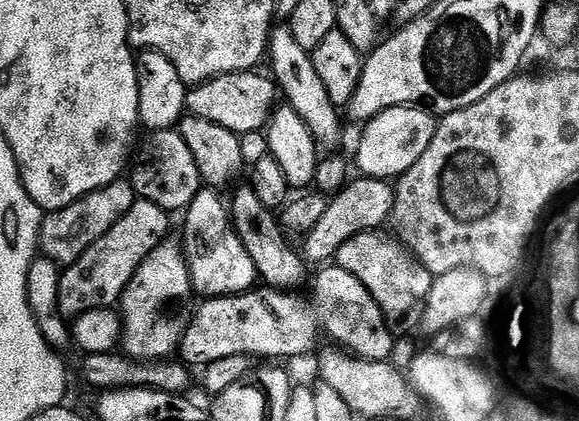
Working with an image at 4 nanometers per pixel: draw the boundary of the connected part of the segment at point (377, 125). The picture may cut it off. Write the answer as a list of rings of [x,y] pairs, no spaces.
[[[419,106],[391,108],[380,112],[373,120],[363,125],[364,133],[361,134],[360,145],[356,148],[356,164],[360,167],[359,175],[364,178],[386,181],[403,176],[406,170],[410,170],[410,166],[414,166],[414,162],[418,162],[418,158],[422,158],[426,146],[430,146],[430,138],[434,138],[436,125],[437,121],[433,113]]]

